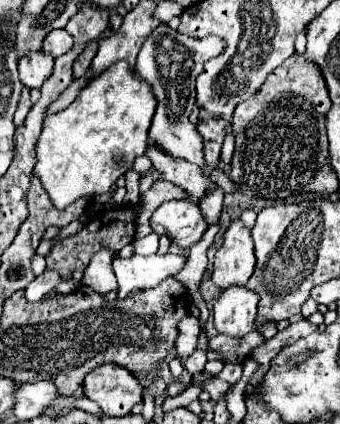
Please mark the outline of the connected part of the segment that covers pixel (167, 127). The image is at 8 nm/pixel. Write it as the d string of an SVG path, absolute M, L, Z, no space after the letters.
M161 25L149 39L143 43L139 55L137 55L137 73L151 83L155 95L157 95L157 111L149 129L151 143L165 151L171 157L185 159L189 163L197 163L199 167L205 165L203 161L203 137L195 129L195 125L189 121L189 115L195 105L195 79L201 71L201 65L217 57L223 49L221 37L205 37L205 39L189 39L187 35L177 33L175 29Z

